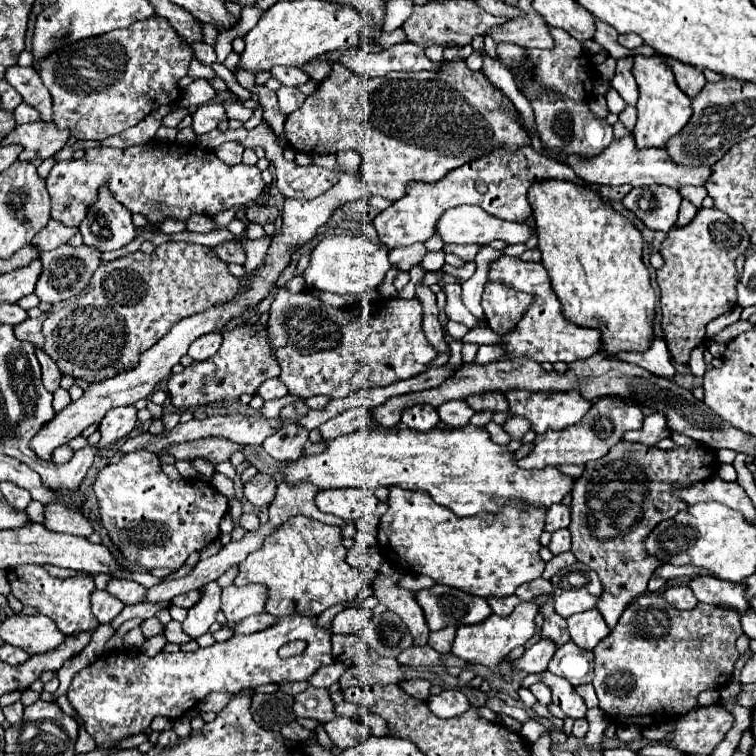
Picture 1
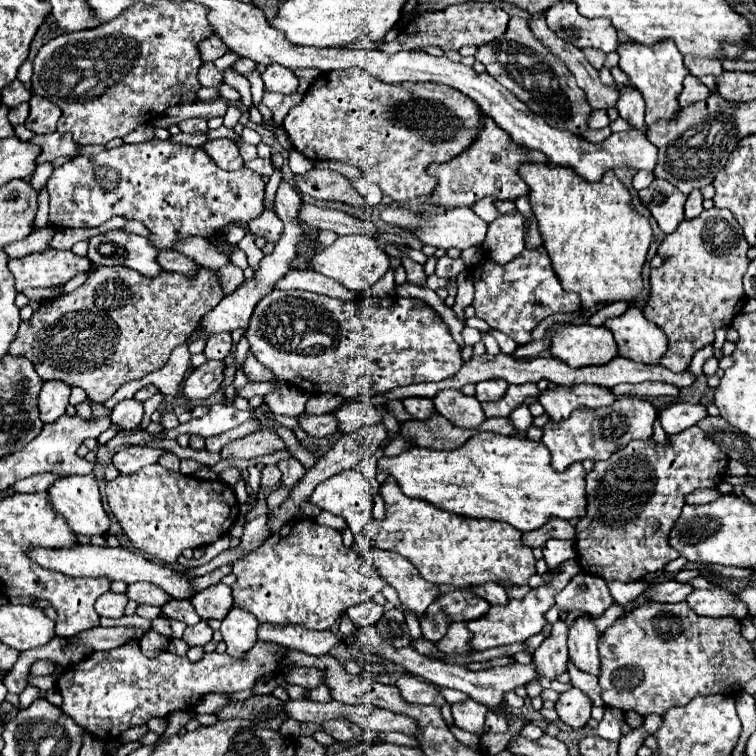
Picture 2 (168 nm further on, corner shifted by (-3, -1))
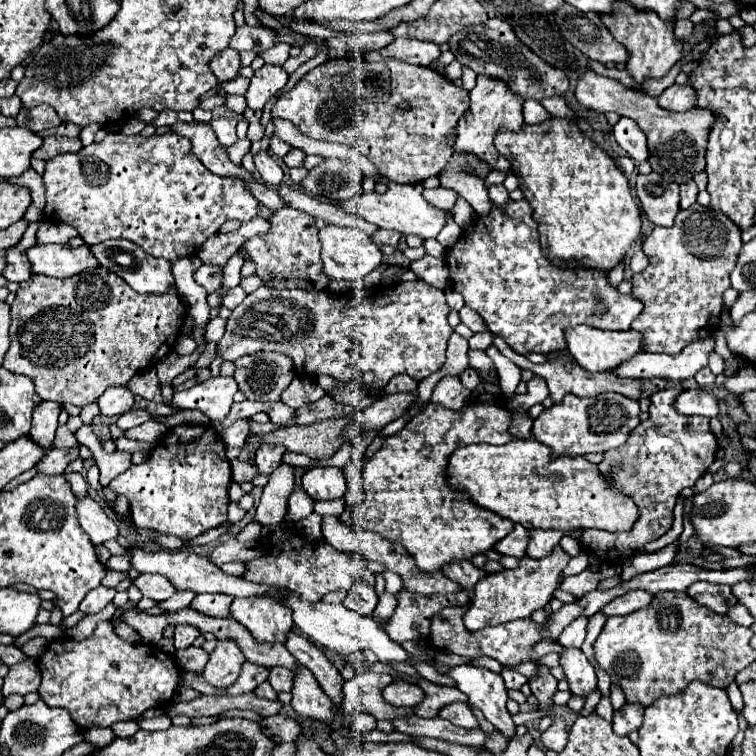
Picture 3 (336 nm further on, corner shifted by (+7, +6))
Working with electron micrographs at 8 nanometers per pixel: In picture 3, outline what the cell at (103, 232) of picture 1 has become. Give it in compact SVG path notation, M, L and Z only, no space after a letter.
M104 241L102 245L92 245L92 253L98 257L100 267L118 273L132 289L138 293L154 293L154 295L164 295L174 287L174 275L172 275L172 263L162 261L158 257L150 257L142 249L134 247L130 241Z

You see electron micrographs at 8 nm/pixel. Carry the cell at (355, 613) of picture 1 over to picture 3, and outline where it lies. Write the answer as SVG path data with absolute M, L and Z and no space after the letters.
M356 581L350 589L348 589L348 595L344 599L344 605L354 611L354 613L360 613L360 615L368 615L374 611L378 603L378 597L376 597L376 591L372 585L364 583L364 581Z

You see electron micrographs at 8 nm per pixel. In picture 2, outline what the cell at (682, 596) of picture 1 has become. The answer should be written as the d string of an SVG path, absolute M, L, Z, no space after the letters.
M724 588L692 590L692 594L688 594L686 598L686 604L700 616L734 616L734 618L748 616L744 602L736 600L736 596Z

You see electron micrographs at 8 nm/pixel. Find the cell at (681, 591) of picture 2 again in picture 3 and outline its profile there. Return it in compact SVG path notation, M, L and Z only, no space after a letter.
M630 591L622 597L616 597L614 601L610 601L608 605L602 607L602 613L606 617L612 617L612 615L628 615L628 613L634 613L646 605L650 605L652 601L652 593L646 593L646 591Z

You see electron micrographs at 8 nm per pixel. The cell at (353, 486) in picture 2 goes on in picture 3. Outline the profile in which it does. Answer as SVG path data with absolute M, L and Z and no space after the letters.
M310 467L302 475L302 489L314 499L342 499L348 491L344 471L338 467Z

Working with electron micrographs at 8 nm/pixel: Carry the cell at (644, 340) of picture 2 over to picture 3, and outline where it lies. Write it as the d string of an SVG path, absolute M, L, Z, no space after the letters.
M510 199L502 207L494 203L486 217L474 213L472 227L462 231L456 245L446 251L446 263L450 269L452 289L464 297L466 307L474 309L484 319L488 329L502 337L518 355L566 352L564 330L582 323L610 331L628 331L644 307L632 295L622 295L616 285L608 283L608 275L598 269L564 269L550 263L542 253L538 225L532 219L532 207L526 199Z

